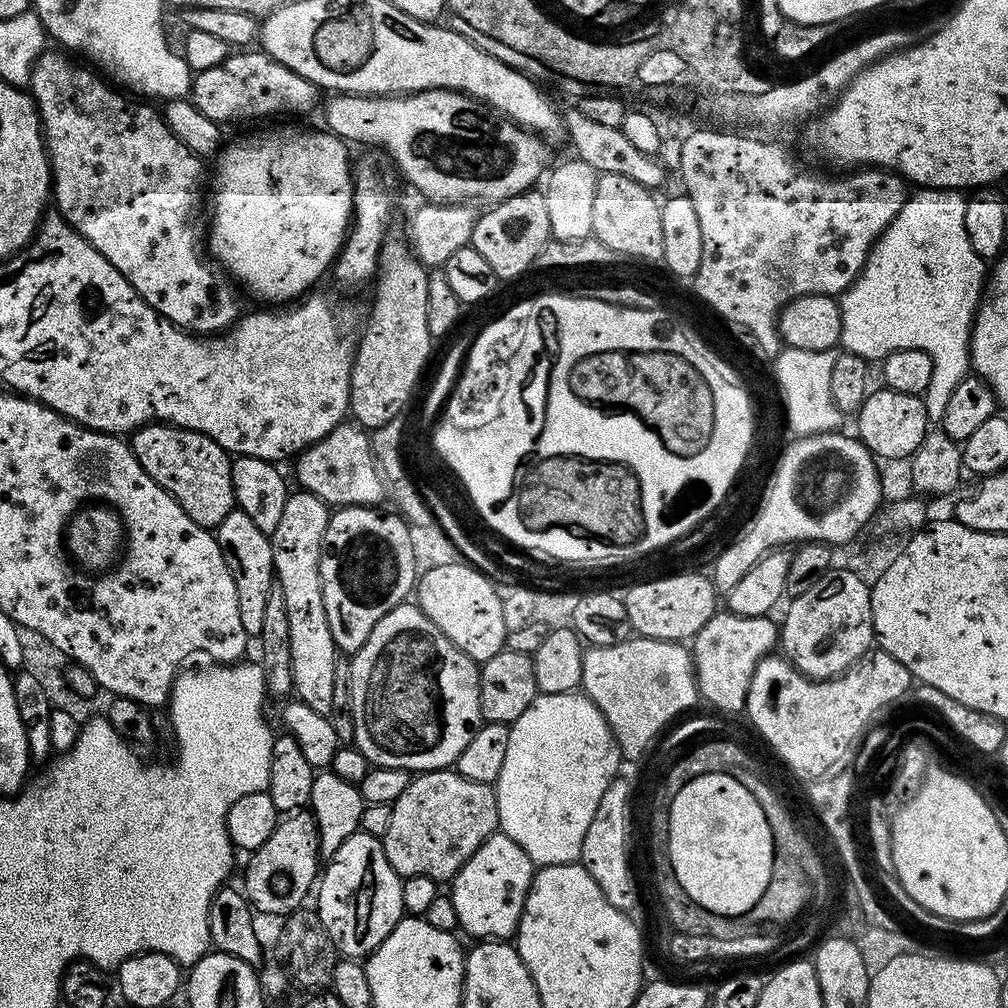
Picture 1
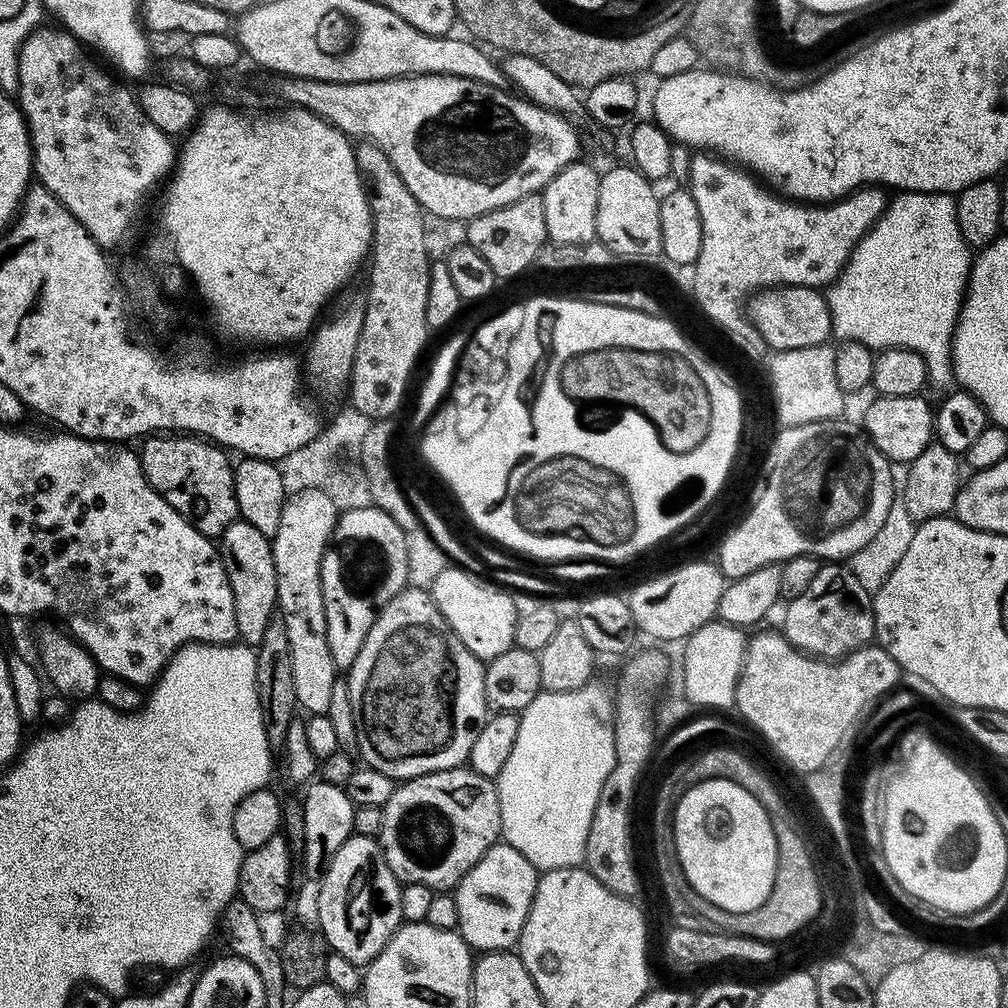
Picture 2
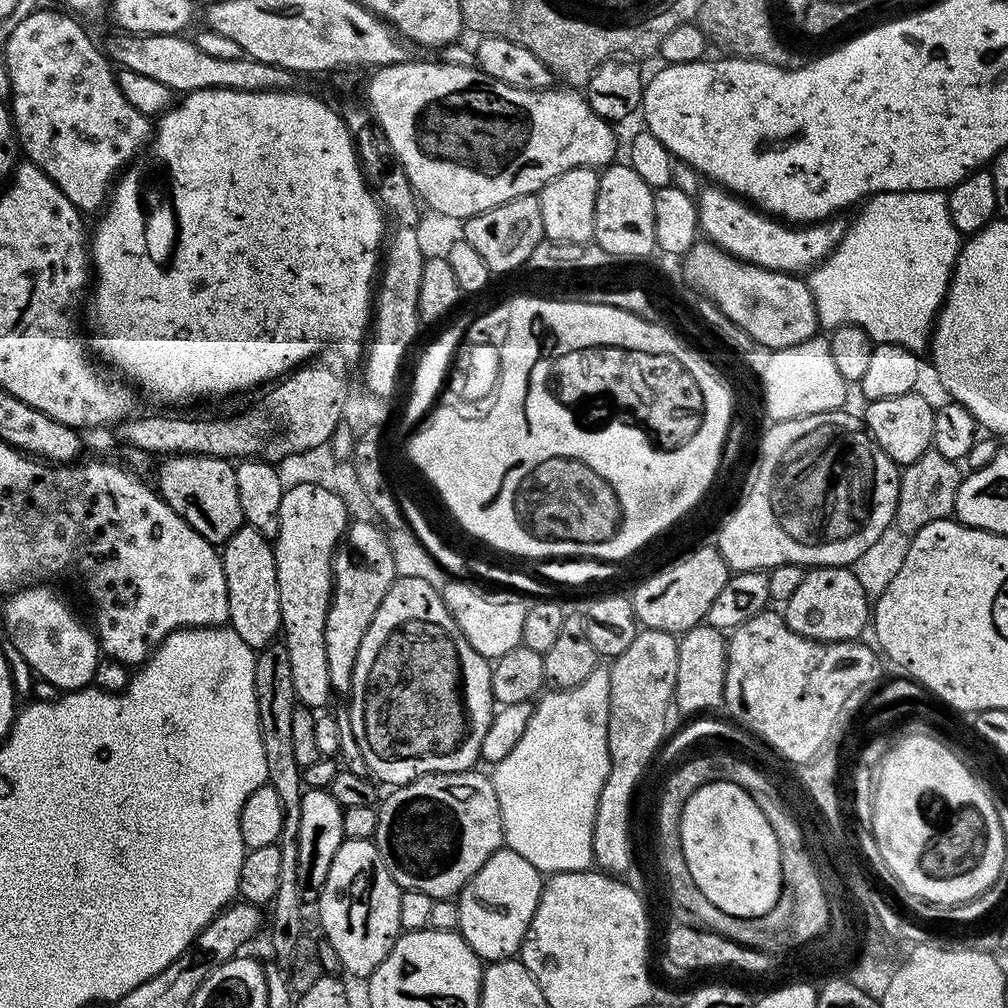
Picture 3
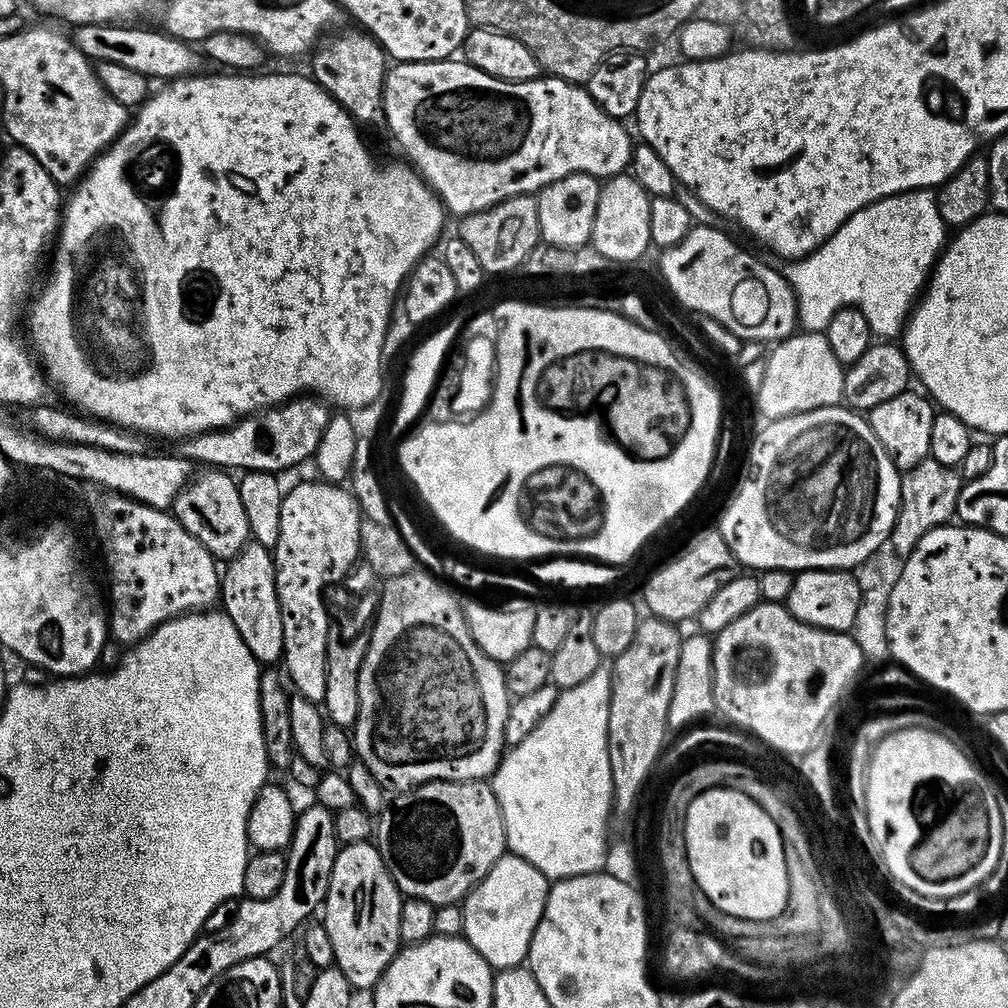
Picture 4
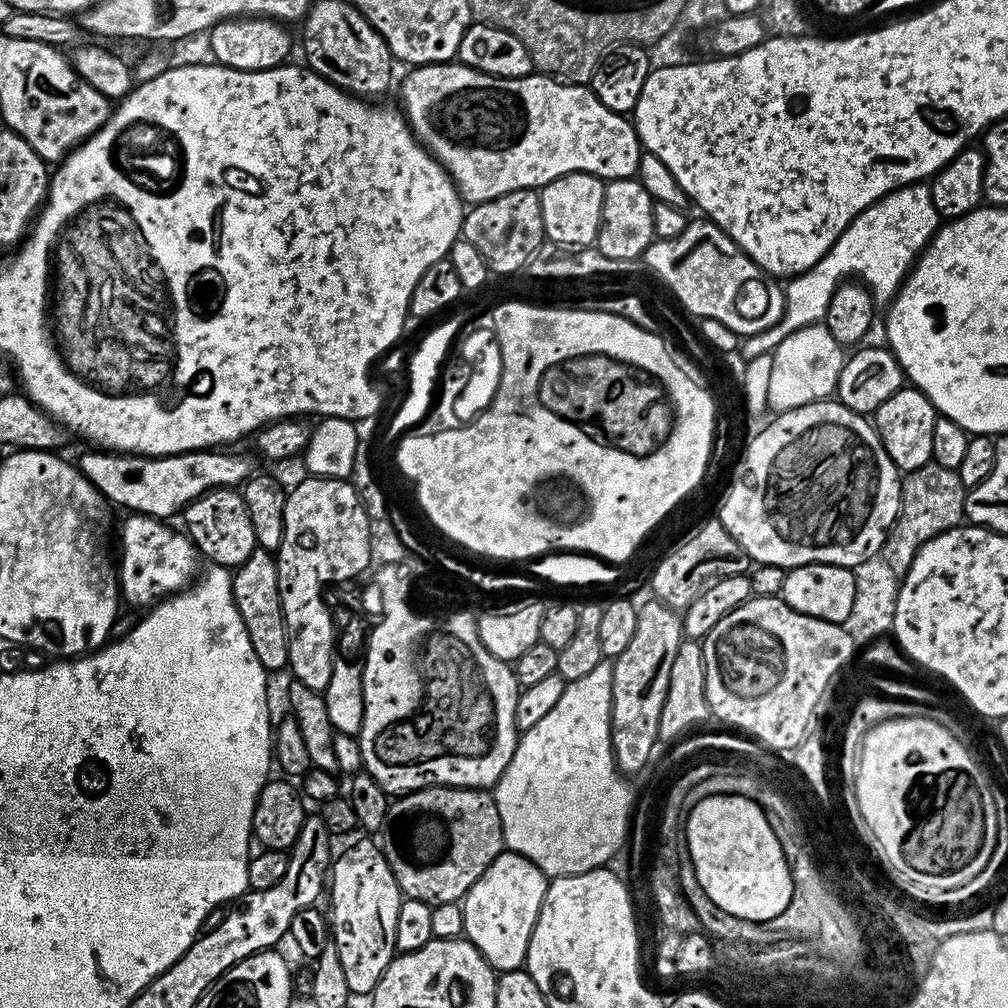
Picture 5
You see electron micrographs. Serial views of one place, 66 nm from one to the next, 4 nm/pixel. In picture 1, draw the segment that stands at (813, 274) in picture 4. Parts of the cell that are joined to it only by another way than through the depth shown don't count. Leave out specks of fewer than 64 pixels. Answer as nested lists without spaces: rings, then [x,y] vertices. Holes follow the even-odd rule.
[[[920,188],[909,195],[907,202],[898,210],[898,214],[886,226],[886,230],[872,249],[868,252],[868,260],[864,264],[859,276],[839,297],[840,313],[842,314],[842,334],[840,344],[855,356],[863,356],[872,362],[883,361],[885,356],[894,350],[926,350],[934,362],[934,374],[932,375],[932,386],[926,403],[929,409],[937,413],[946,410],[946,402],[950,402],[950,394],[958,382],[969,375],[970,372],[970,341],[972,338],[972,326],[976,318],[976,309],[980,306],[982,293],[986,288],[986,262],[978,254],[974,254],[974,246],[970,246],[970,238],[966,234],[966,196],[963,191],[954,188]]]

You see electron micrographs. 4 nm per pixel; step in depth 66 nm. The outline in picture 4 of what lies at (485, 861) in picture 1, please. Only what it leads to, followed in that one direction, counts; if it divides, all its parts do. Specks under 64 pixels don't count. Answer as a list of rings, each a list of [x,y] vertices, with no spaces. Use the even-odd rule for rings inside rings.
[[[505,854],[463,901],[463,935],[493,969],[507,970],[525,963],[532,932],[548,901],[550,880],[530,861]]]

